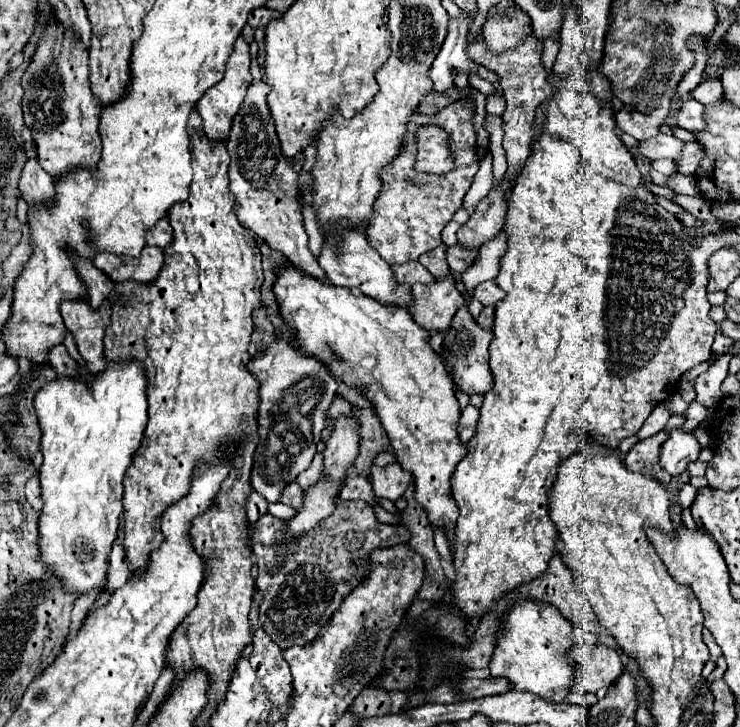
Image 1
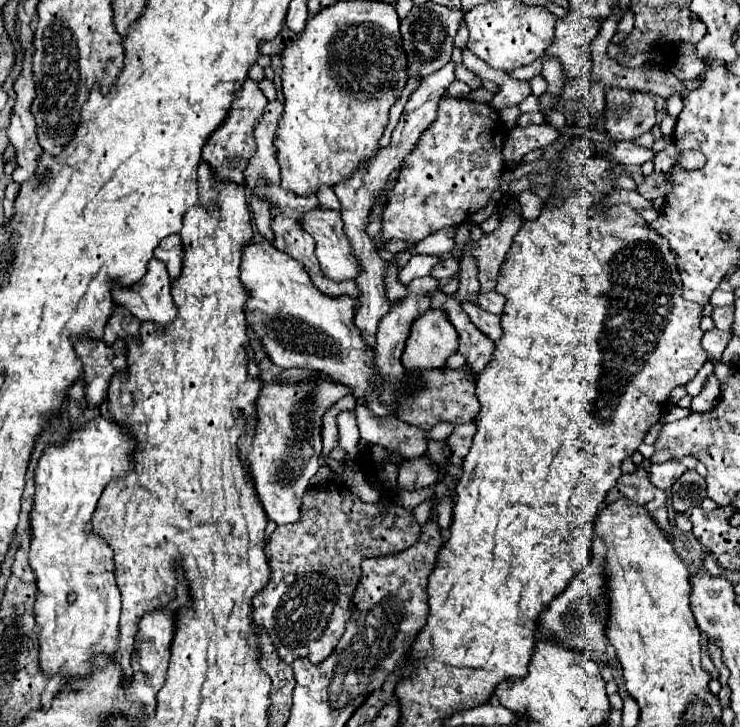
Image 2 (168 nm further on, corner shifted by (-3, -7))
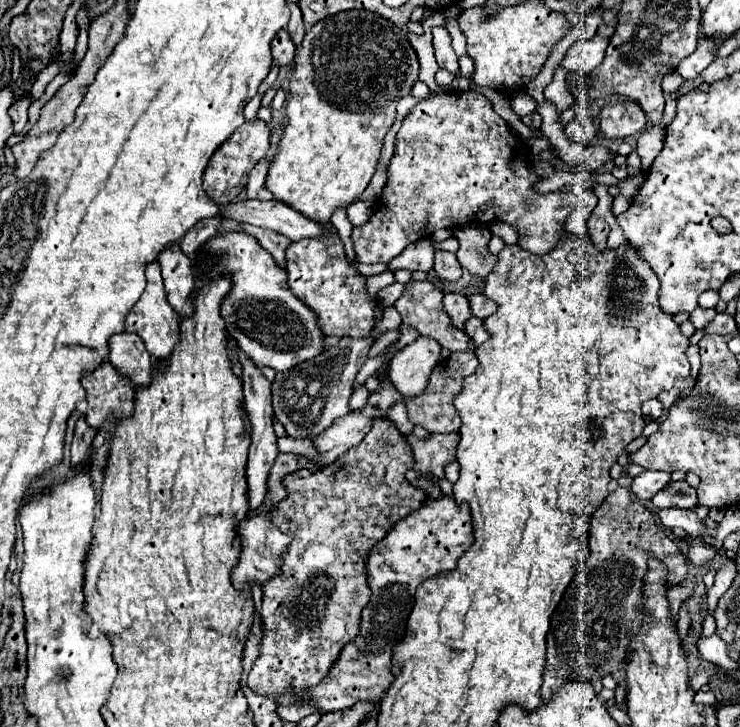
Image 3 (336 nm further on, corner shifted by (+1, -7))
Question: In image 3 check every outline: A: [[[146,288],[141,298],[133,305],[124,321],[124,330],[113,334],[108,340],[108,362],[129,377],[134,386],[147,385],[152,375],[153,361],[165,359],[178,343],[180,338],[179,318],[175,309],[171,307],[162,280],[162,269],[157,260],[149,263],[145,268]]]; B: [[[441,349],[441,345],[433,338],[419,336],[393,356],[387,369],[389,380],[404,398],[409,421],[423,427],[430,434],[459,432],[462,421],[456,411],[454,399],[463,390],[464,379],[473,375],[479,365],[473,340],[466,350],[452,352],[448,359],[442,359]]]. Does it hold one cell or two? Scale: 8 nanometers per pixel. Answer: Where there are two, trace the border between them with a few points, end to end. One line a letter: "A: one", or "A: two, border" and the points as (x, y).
A: two, border (123, 330), (134, 332), (144, 343), (146, 351), (153, 360)
B: two, border (442, 359), (432, 369), (428, 381), (421, 392), (404, 398)

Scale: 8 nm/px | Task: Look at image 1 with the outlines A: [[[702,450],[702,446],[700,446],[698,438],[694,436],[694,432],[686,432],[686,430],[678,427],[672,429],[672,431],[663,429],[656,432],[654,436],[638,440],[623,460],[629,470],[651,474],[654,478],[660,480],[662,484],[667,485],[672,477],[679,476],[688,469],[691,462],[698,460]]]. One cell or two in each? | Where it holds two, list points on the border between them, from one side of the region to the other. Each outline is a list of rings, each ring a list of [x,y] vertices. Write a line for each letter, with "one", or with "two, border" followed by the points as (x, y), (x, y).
A: two, border (671, 431), (661, 444), (660, 462), (672, 476)

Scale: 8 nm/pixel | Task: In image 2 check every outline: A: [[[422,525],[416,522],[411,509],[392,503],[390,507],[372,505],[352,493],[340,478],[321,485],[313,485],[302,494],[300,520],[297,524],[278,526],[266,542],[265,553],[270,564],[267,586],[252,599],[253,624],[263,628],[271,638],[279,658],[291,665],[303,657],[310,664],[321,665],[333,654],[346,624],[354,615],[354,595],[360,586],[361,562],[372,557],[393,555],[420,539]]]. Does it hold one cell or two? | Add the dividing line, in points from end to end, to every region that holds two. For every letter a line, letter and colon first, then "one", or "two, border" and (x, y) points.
A: one

